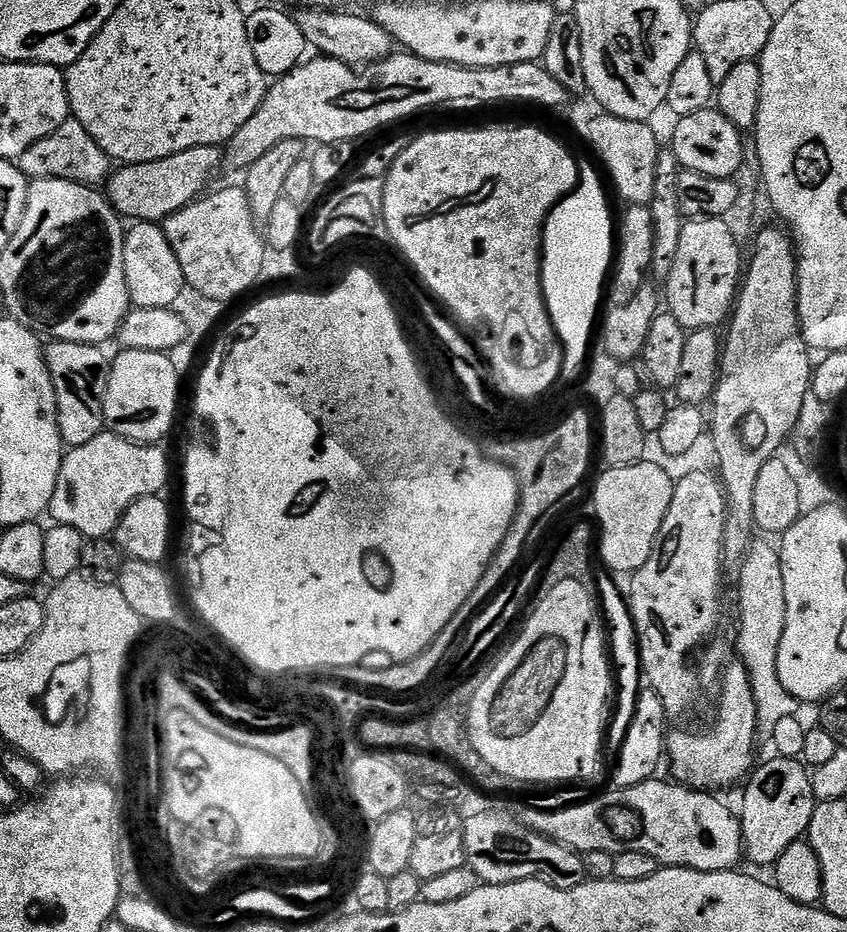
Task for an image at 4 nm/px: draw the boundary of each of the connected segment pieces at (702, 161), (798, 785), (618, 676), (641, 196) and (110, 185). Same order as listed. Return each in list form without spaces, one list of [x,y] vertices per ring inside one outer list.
[[[715,107],[698,110],[698,114],[679,117],[672,132],[670,151],[676,157],[676,163],[683,171],[694,174],[706,174],[710,178],[731,180],[736,171],[744,164],[744,140],[738,129]]]
[[[784,756],[771,759],[766,761],[761,768],[759,765],[749,775],[746,781],[748,789],[744,792],[744,805],[738,808],[747,863],[768,864],[768,866],[775,865],[776,860],[782,858],[782,853],[794,842],[805,839],[810,826],[810,818],[814,818],[814,810],[818,803],[809,769],[799,759],[787,760]]]
[[[600,570],[594,576],[594,588],[598,593],[598,604],[602,609],[602,620],[606,625],[606,640],[610,645],[610,664],[614,669],[614,684],[618,695],[614,700],[614,711],[606,729],[606,748],[612,754],[619,753],[622,742],[626,738],[626,730],[630,730],[630,722],[634,718],[636,700],[640,697],[642,687],[642,669],[640,666],[640,639],[636,636],[636,627],[632,621],[632,612],[623,591],[616,589],[613,573]]]
[[[607,114],[593,115],[586,123],[579,125],[578,132],[584,135],[584,140],[600,155],[599,163],[603,169],[609,170],[616,177],[616,183],[620,186],[620,191],[624,192],[628,199],[637,202],[650,202],[654,198],[654,174],[658,168],[658,158],[662,151],[662,145],[656,141],[656,132],[651,127],[651,123],[643,120],[627,120]]]
[[[198,146],[182,150],[170,158],[117,167],[117,172],[115,169],[106,181],[106,195],[109,204],[129,221],[163,222],[175,212],[181,212],[189,204],[199,201],[205,195],[204,187],[221,168],[222,152],[219,147]]]

